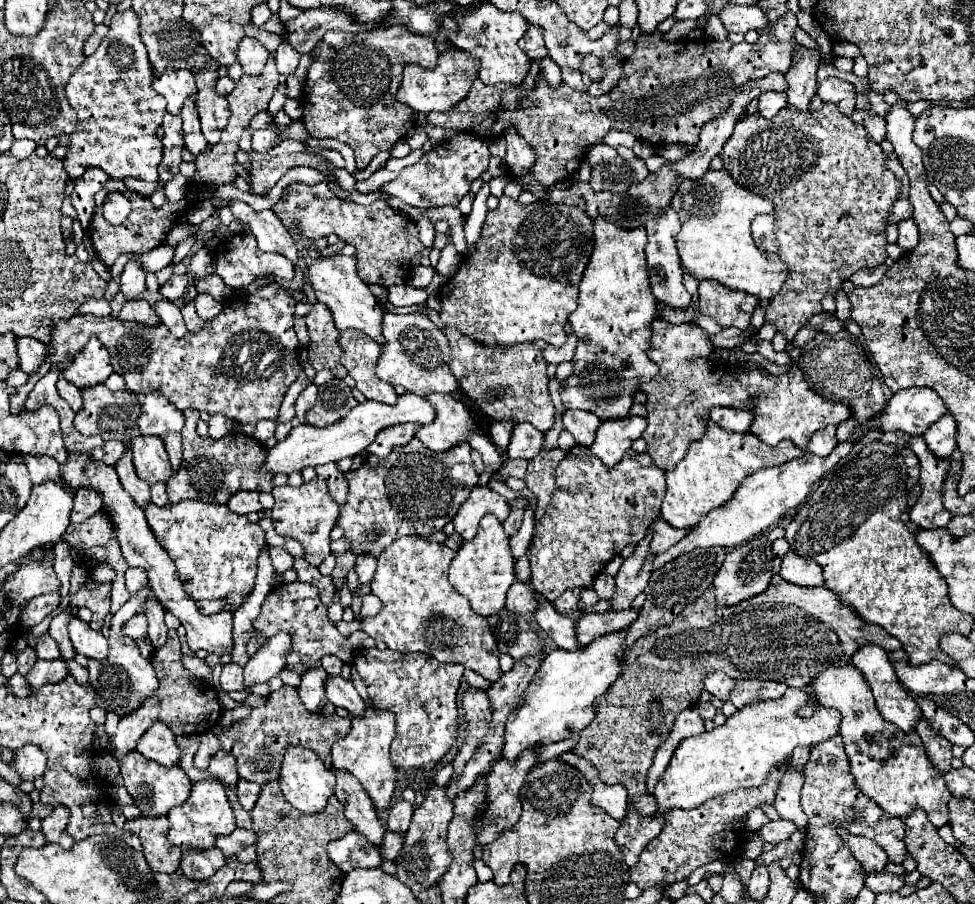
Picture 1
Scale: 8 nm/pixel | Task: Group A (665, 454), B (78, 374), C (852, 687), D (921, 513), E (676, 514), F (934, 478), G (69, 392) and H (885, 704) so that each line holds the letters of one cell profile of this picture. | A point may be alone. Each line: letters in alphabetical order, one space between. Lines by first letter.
A
B
C
D F
E
G
H

